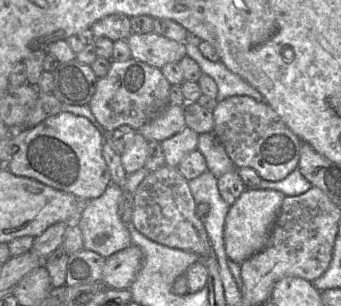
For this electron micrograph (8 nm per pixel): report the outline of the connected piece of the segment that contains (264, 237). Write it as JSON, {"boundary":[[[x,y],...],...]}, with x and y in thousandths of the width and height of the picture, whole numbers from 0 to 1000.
{"boundary":[[[727,618],[674,676],[657,739],[657,794],[669,846],[710,866],[783,801],[798,742],[836,637],[795,618]]]}

